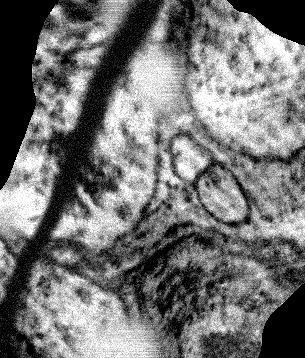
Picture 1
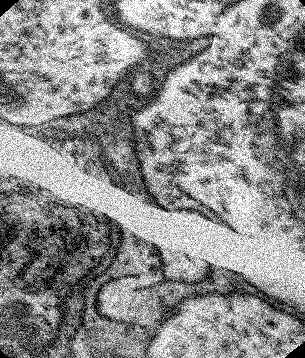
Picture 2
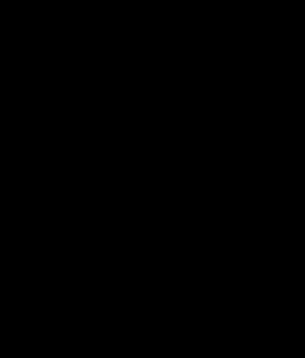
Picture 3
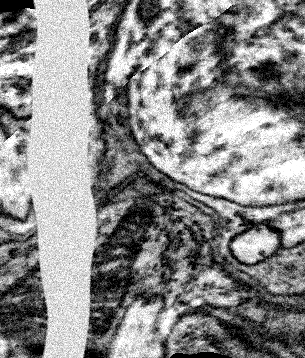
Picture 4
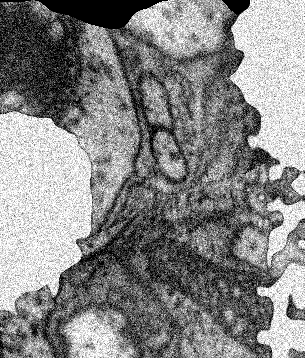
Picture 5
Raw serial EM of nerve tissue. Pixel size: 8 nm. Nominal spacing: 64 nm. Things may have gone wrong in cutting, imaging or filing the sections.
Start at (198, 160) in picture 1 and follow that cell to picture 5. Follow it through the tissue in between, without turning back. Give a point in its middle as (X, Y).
(155, 100)

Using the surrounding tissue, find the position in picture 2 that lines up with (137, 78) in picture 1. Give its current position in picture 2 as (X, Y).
(277, 225)

